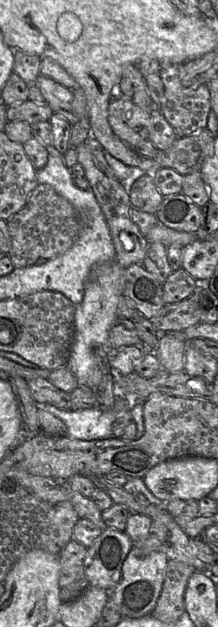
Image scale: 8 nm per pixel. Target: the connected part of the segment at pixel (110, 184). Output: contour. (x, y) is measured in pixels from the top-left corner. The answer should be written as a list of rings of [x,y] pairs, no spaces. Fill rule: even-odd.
[[[85,144],[77,146],[75,150],[77,152],[78,163],[85,170],[85,178],[88,180],[90,188],[96,196],[110,229],[116,251],[116,261],[125,269],[134,264],[142,264],[150,242],[131,220],[132,206],[128,184],[118,180],[116,177],[107,176]]]

